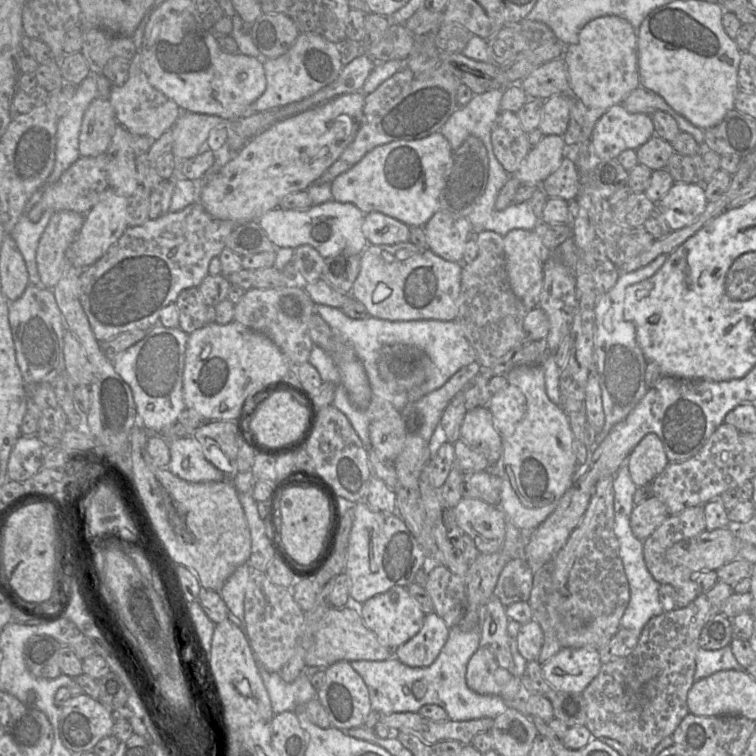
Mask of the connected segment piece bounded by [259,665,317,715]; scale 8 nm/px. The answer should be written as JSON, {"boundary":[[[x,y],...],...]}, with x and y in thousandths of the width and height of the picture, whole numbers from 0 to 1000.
{"boundary":[[[343,880],[343,889],[354,915],[362,946],[376,940],[389,940],[393,934],[403,934],[418,922],[419,913],[413,907],[405,889],[399,889],[388,902],[376,902],[369,890],[353,888]]]}

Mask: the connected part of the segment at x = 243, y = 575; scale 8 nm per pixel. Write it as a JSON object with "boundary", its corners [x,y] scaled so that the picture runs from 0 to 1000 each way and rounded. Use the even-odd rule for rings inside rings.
{"boundary":[[[328,743],[316,749],[300,766],[290,783],[303,806],[306,816],[312,821],[323,837],[323,791],[332,758],[333,750]]]}

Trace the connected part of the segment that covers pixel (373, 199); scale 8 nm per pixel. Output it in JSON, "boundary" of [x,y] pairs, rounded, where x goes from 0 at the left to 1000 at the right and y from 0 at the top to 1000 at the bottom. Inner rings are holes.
{"boundary":[[[579,173],[552,185],[528,185],[496,194],[439,241],[439,261],[466,269],[481,283],[503,280],[541,300],[560,300],[581,278],[582,257],[598,222],[599,200]]]}

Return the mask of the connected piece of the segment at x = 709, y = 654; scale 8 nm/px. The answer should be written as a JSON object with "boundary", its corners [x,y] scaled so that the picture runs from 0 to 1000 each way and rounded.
{"boundary":[[[966,853],[950,860],[925,857],[921,862],[918,898],[934,897],[950,888],[981,885],[974,873]]]}

